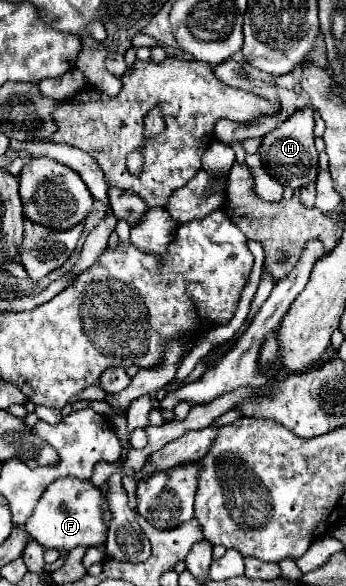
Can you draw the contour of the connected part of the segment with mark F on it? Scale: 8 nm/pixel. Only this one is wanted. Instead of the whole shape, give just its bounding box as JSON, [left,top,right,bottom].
[25,477,107,551]

